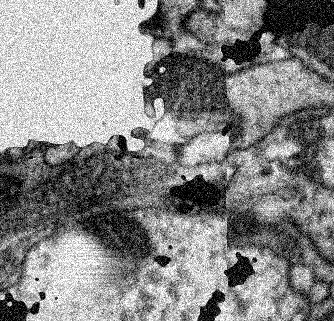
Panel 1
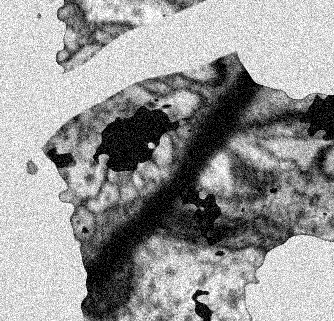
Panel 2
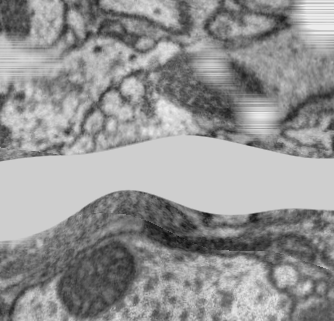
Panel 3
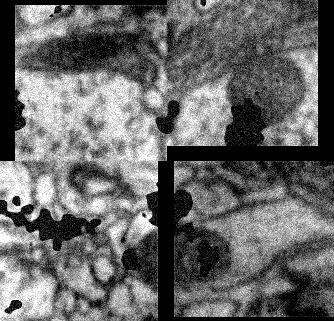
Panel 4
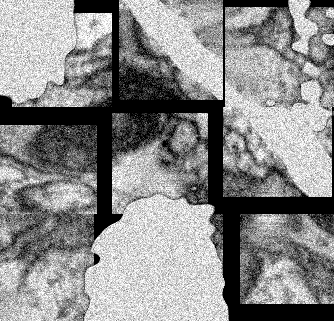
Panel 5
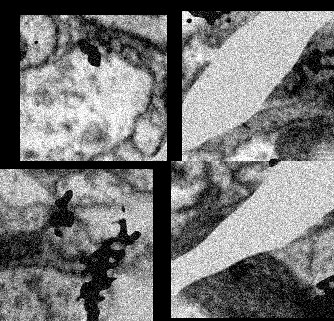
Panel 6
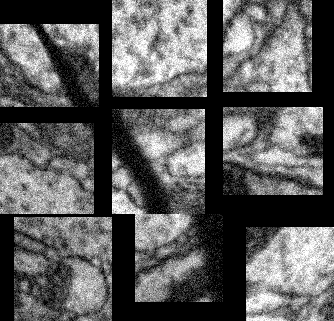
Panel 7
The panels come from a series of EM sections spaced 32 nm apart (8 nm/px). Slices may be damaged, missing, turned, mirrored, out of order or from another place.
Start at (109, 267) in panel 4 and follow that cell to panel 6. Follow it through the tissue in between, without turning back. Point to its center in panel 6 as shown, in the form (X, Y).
(147, 139)

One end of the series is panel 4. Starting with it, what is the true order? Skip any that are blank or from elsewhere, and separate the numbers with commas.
4, 1, 3, 2, 5, 7, 6

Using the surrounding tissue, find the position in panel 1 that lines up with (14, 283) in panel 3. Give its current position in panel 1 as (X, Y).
(27, 235)

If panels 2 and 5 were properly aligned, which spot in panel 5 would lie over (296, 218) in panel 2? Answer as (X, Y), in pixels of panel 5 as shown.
(7, 217)

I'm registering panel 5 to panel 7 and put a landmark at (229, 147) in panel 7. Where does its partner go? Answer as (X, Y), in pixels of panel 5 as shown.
(39, 186)

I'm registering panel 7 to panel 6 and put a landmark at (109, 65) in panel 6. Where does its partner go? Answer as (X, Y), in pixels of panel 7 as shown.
(167, 226)

